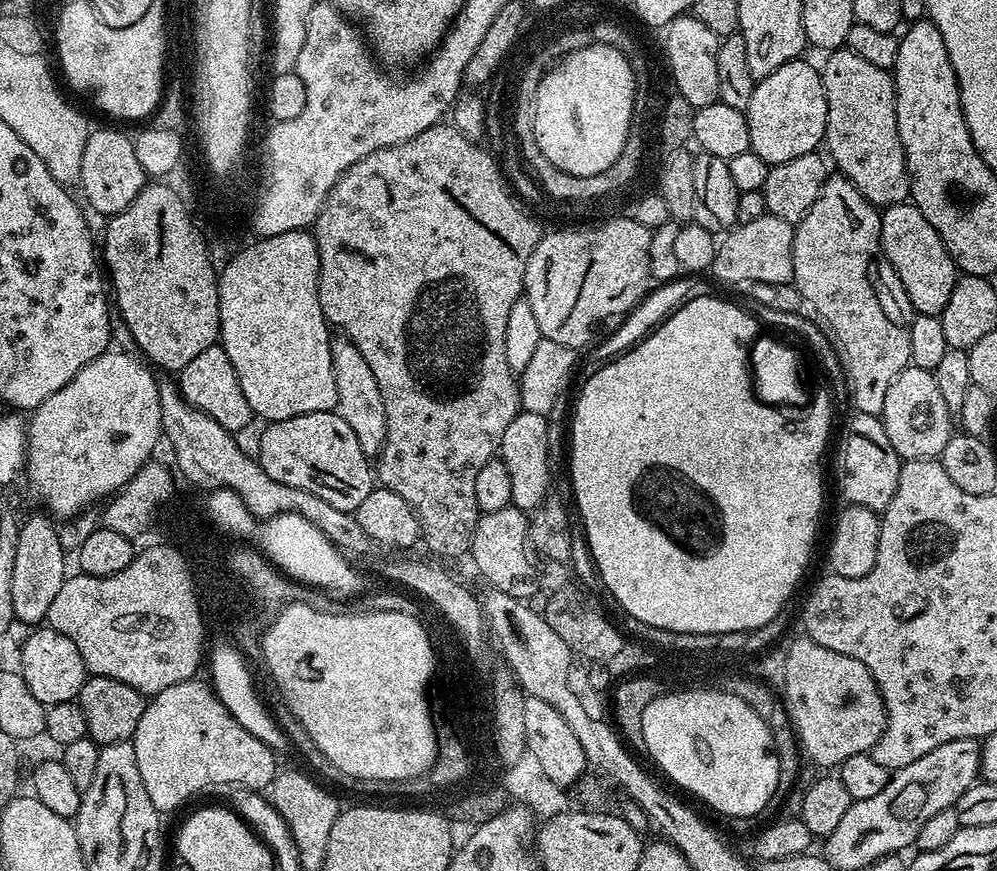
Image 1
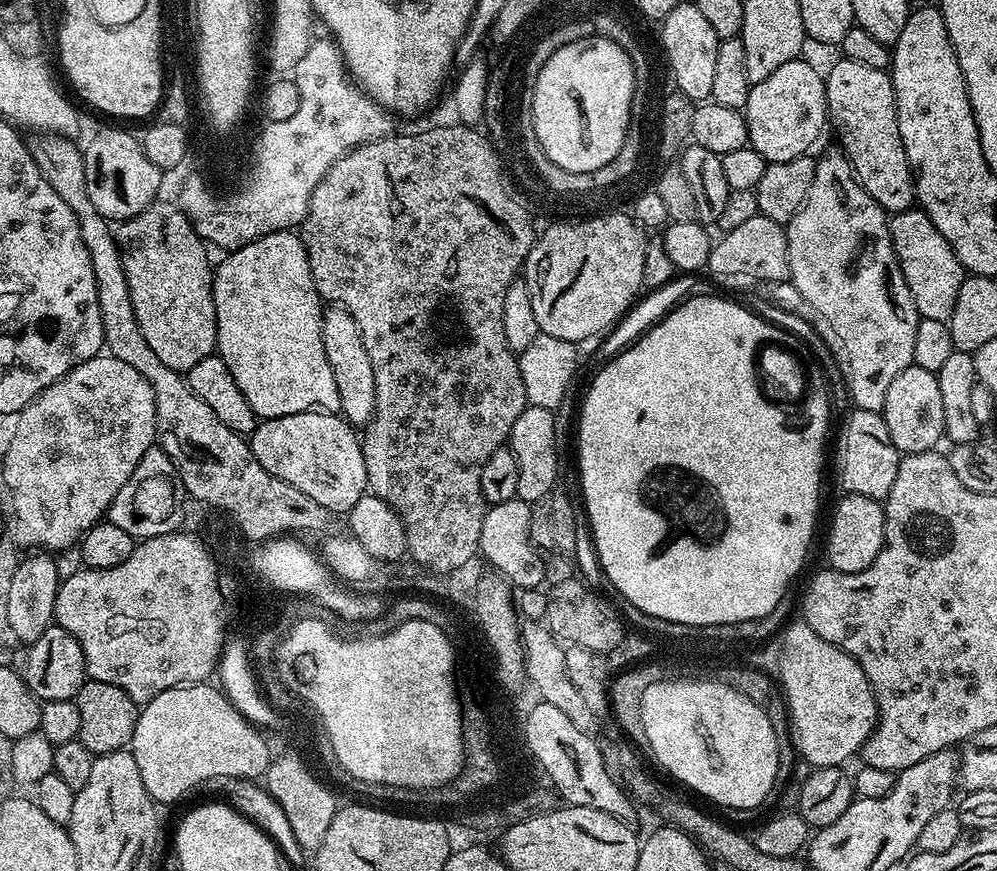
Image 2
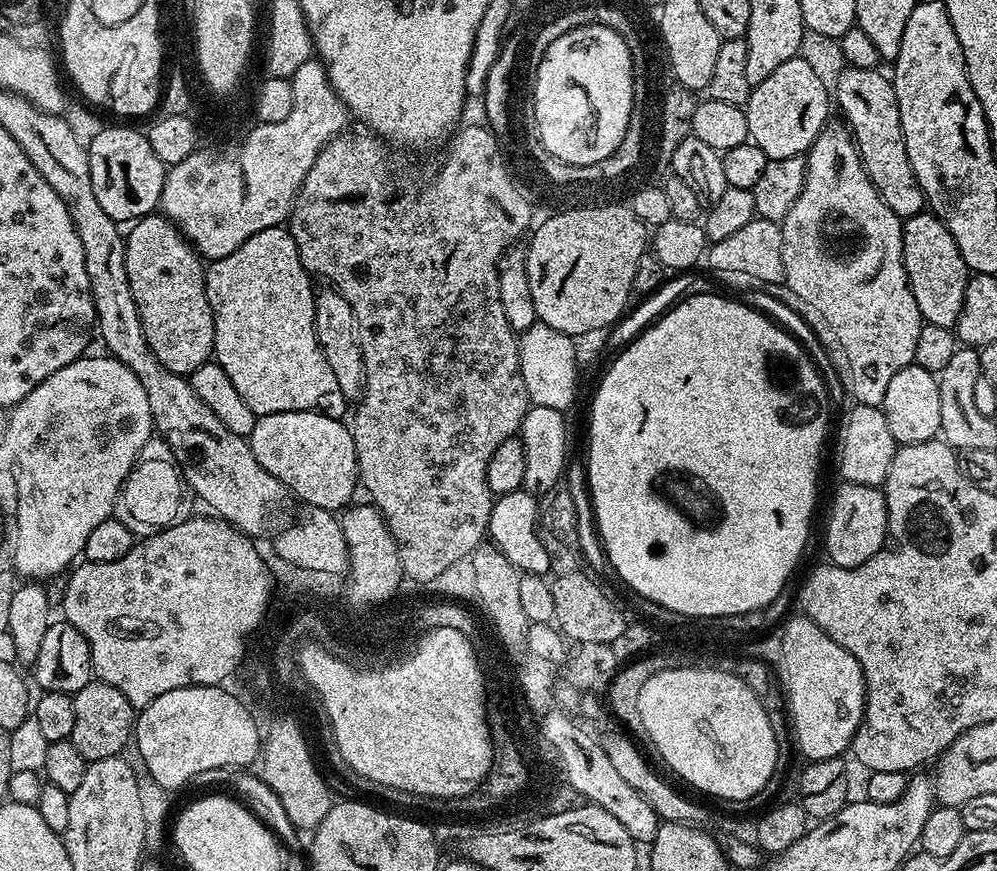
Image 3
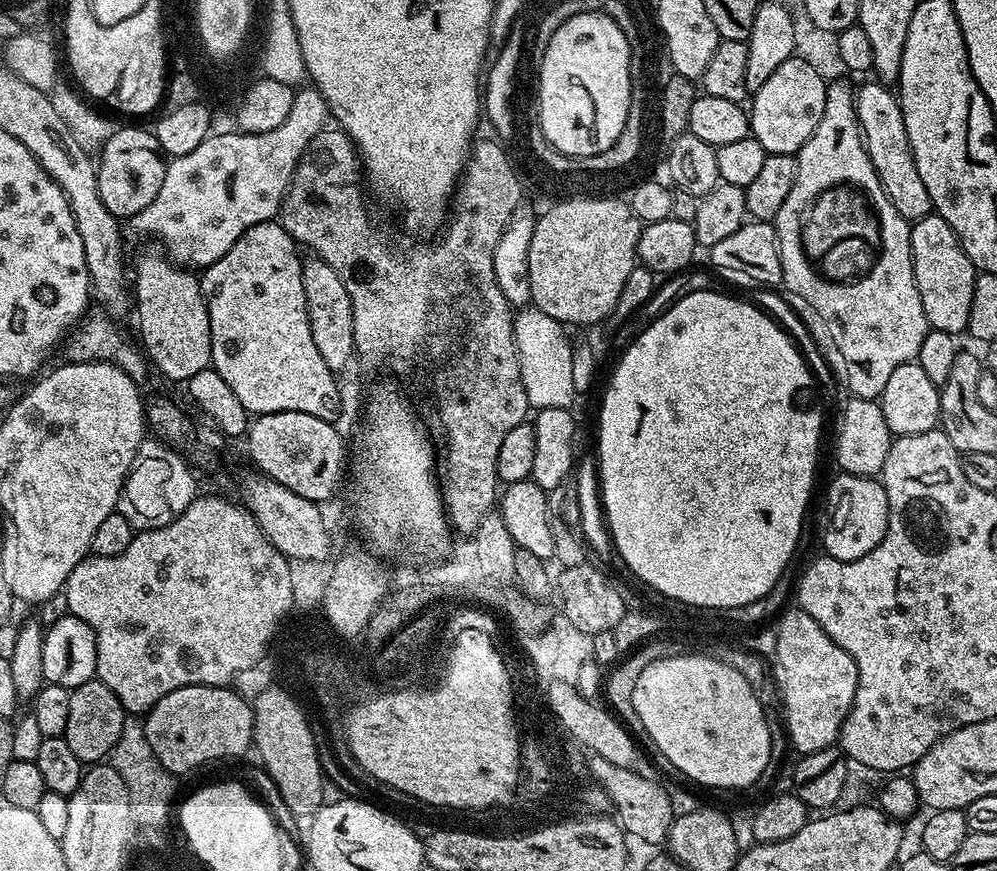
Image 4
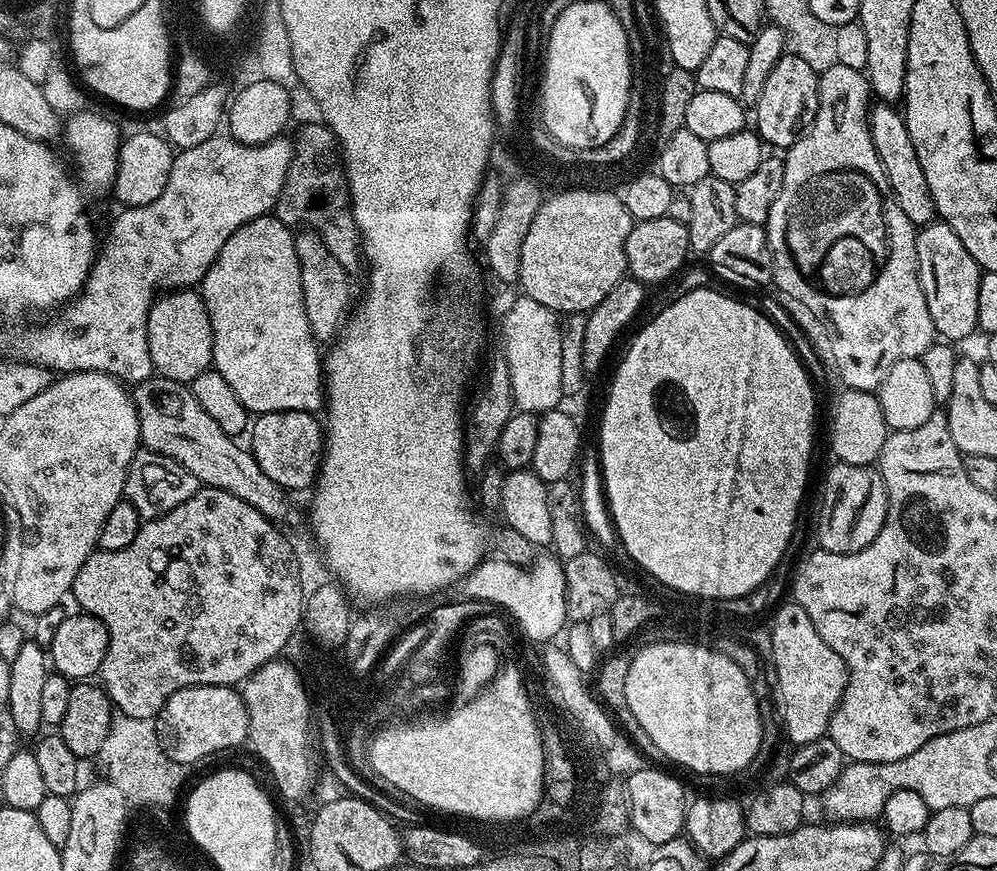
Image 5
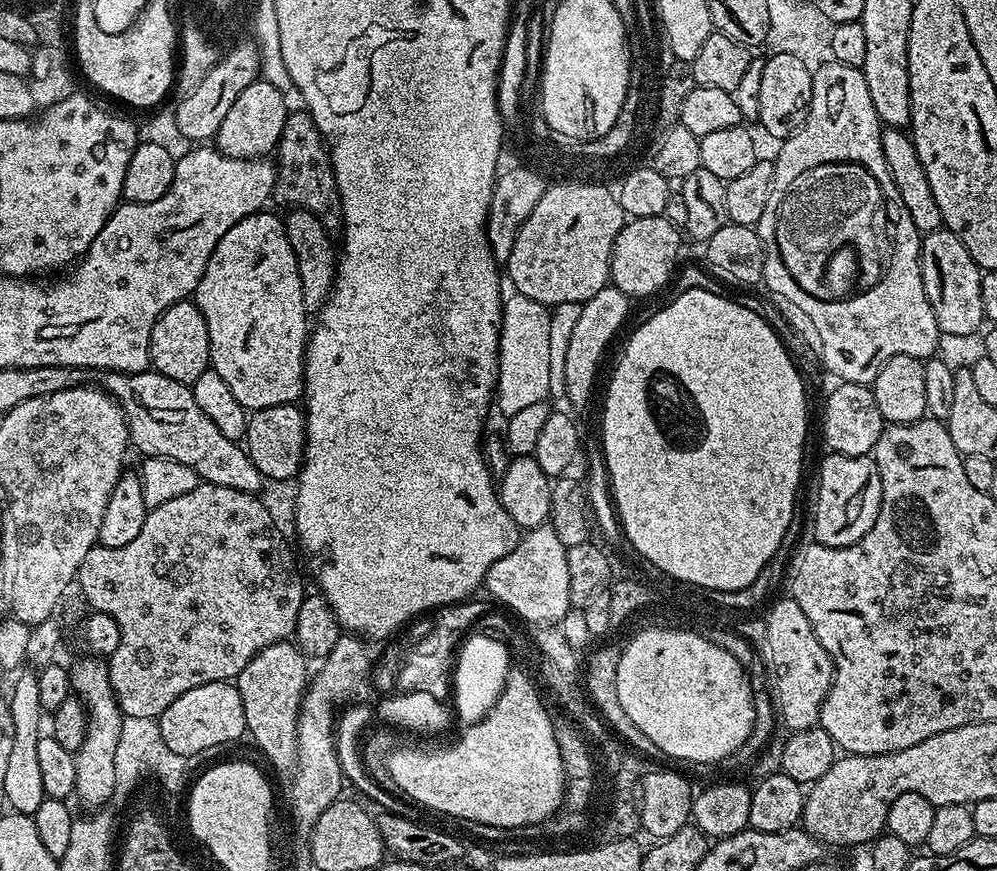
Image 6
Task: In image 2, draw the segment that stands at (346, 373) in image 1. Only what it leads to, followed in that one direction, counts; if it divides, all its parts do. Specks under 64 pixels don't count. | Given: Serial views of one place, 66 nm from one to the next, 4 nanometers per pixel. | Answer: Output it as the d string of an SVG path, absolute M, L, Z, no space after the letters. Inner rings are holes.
M328 306L323 309L322 350L326 350L326 362L330 362L330 371L338 386L340 412L344 419L353 426L367 425L376 409L374 366L370 366L370 354L366 354L366 346L354 318L342 307Z

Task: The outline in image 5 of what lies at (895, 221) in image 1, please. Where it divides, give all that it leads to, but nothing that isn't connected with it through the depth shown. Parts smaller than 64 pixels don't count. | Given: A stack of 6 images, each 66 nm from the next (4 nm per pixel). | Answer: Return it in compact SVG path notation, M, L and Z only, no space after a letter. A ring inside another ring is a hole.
M933 222L923 225L916 234L916 249L918 250L918 278L922 282L922 294L926 294L926 310L930 310L930 322L934 322L937 337L948 342L964 340L971 332L978 329L978 282L981 268L974 258L970 258L970 250L962 246L958 234L950 230L943 222Z

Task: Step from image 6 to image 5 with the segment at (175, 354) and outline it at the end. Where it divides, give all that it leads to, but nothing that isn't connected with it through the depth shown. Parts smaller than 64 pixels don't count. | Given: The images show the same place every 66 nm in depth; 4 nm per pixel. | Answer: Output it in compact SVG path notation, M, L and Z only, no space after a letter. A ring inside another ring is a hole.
M168 290L157 295L148 312L148 345L152 367L159 375L191 385L198 374L213 367L214 334L204 297L196 290Z

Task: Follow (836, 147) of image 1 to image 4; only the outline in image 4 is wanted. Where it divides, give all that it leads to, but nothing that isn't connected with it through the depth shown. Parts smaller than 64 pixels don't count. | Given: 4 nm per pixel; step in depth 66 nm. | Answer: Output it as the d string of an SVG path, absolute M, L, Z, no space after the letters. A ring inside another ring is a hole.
M871 83L855 89L856 113L870 162L874 162L882 186L902 218L915 222L923 216L933 215L930 193L918 174L918 165L914 163L914 154L910 150L910 138L906 138L906 122L902 118L897 93L883 83Z

